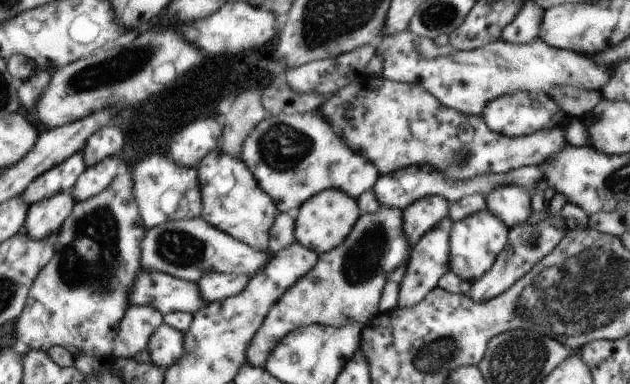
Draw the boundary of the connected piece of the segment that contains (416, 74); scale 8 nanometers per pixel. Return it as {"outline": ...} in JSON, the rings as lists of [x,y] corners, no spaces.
{"outline":[[[410,31],[384,36],[376,42],[376,55],[383,58],[381,78],[420,84],[443,105],[467,115],[480,116],[484,108],[502,95],[516,91],[551,93],[553,88],[574,87],[600,91],[613,75],[612,68],[566,50],[556,50],[540,40],[531,43],[509,43],[501,38],[484,47],[462,51],[447,44],[435,46],[432,39],[416,36]]]}

